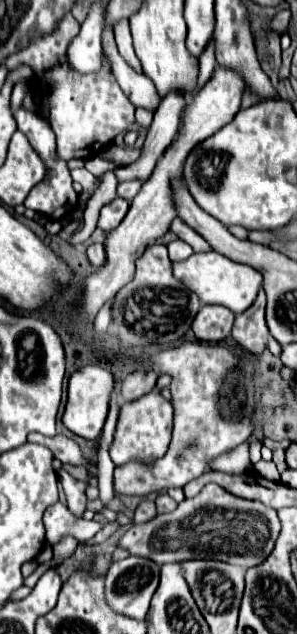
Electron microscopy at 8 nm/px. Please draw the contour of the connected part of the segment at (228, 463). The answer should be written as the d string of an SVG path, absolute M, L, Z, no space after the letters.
M248 443L238 445L234 451L226 453L224 457L218 457L218 459L212 463L214 471L222 471L226 473L244 473L250 465L252 465L252 461L250 461Z

